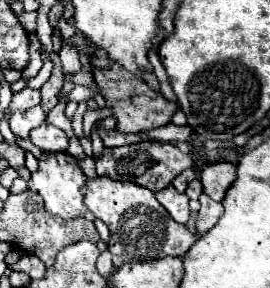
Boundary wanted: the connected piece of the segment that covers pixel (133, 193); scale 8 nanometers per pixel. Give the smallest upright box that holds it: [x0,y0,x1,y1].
[84,176,196,266]

